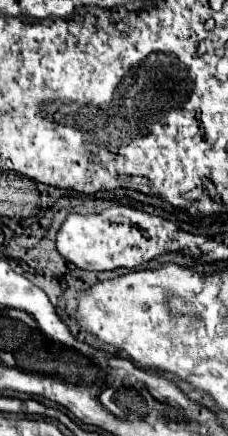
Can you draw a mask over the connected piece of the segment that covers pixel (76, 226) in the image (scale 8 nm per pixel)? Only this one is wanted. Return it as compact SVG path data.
M112 205L96 215L70 213L56 233L58 253L72 261L80 269L108 271L116 267L138 267L160 253L182 249L182 237L178 235L174 221L140 211L132 205Z

